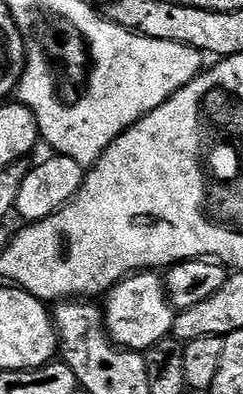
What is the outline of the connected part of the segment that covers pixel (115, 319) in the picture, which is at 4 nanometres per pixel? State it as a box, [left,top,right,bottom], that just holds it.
[103,272,176,352]

